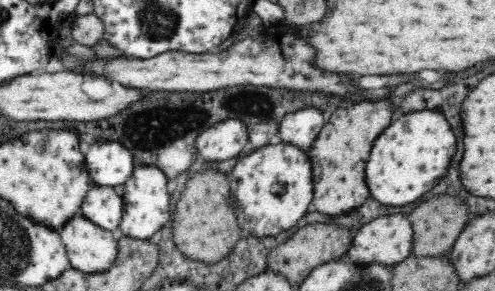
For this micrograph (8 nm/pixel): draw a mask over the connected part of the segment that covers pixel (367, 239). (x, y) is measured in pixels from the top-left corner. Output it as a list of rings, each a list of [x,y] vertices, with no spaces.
[[[382,215],[354,233],[351,248],[345,257],[360,264],[380,263],[392,267],[412,255],[413,239],[413,227],[406,215]]]

